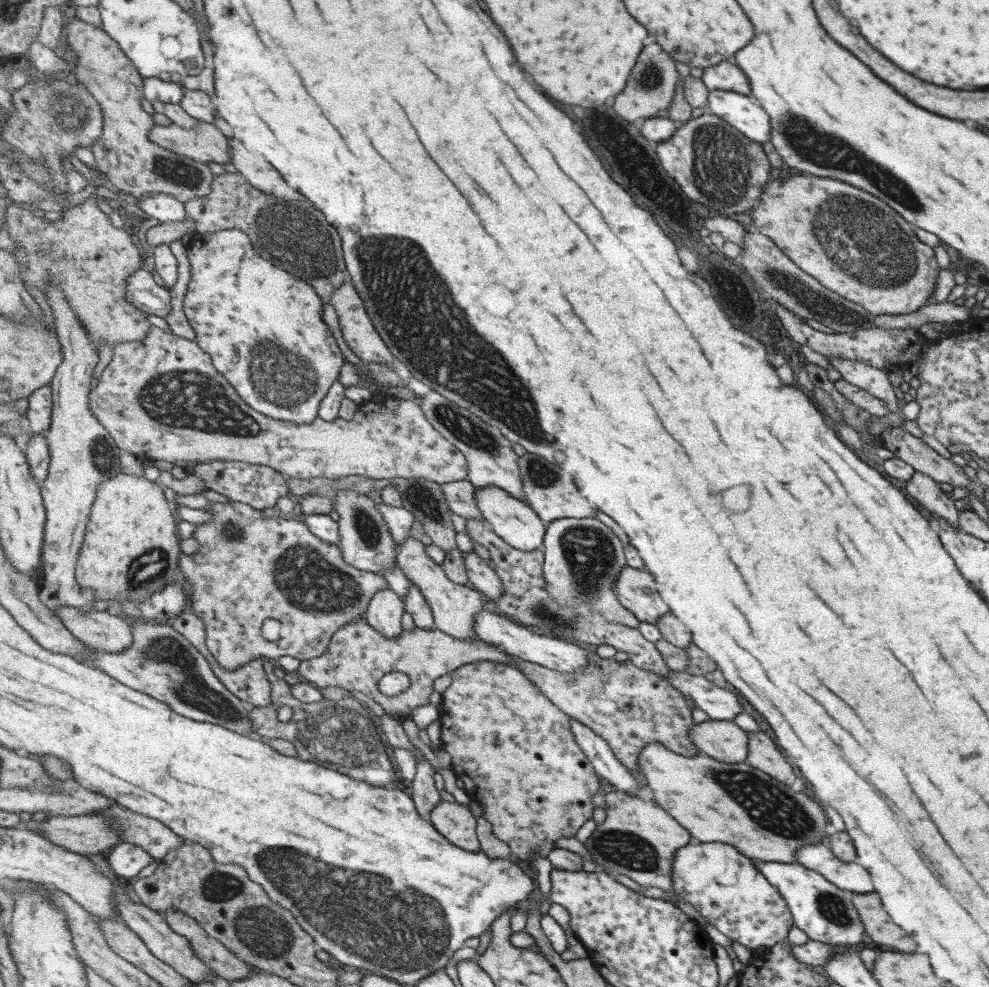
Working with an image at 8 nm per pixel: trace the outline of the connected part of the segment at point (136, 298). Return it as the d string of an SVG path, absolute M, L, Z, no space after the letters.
M139 269L129 278L128 301L138 310L164 319L173 311L170 289L159 286L153 274L144 269Z

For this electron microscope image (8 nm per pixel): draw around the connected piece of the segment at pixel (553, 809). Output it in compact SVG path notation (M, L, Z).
M477 661L468 665L460 666L451 674L452 682L449 688L441 694L442 702L439 706L439 716L441 717L441 745L442 748L452 756L453 772L457 778L464 783L467 795L479 804L485 806L483 814L488 821L494 826L494 833L509 847L512 848L513 854L521 860L532 862L539 855L547 857L553 849L555 842L559 838L571 838L575 836L575 832L593 818L595 806L591 802L593 794L600 792L601 780L597 776L596 767L588 759L588 755L580 747L580 743L576 741L576 735L572 731L572 717L570 717L561 707L557 706L540 687L536 685L517 666L509 665L504 662L493 661Z

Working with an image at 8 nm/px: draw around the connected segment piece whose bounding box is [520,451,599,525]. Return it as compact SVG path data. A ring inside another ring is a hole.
M528 451L520 457L520 469L526 500L547 525L563 518L596 518L599 508L580 494L570 472L541 455Z

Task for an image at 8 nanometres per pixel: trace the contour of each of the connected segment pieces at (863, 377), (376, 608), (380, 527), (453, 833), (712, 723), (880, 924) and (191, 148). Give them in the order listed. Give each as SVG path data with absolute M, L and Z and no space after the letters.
M829 357L827 359L830 366L839 372L843 380L882 400L888 406L888 412L897 412L897 399L889 383L887 371L845 357Z
M381 590L372 598L365 618L375 630L381 631L386 637L398 637L404 630L403 616L406 612L406 601L397 592Z
M342 488L333 495L335 510L339 515L340 523L340 548L343 551L345 562L359 570L379 573L391 572L397 565L397 543L391 535L391 530L385 523L385 517L377 504L363 492Z
M442 801L431 813L430 820L441 834L465 850L479 852L482 844L478 837L478 818L467 805Z
M711 720L693 724L689 739L697 750L719 762L743 763L747 756L747 735L733 720Z
M875 892L873 894L851 893L850 901L861 919L864 933L874 943L891 946L904 953L913 953L915 942L899 926L895 926L889 920L889 916L883 912Z
M203 121L193 128L183 128L175 123L154 125L151 139L167 150L216 167L233 162L230 138L223 136L217 126Z

